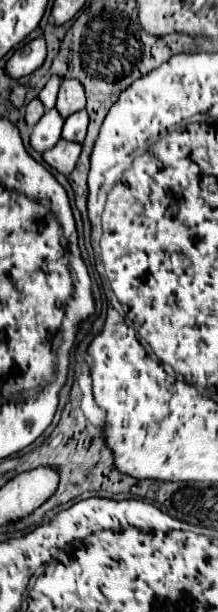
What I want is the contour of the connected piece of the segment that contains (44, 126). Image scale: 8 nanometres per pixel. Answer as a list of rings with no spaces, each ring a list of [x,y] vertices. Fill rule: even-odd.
[[[48,110],[40,122],[32,128],[30,132],[30,146],[36,152],[44,152],[48,148],[52,148],[58,140],[60,140],[60,132],[62,132],[64,120],[56,110]]]

